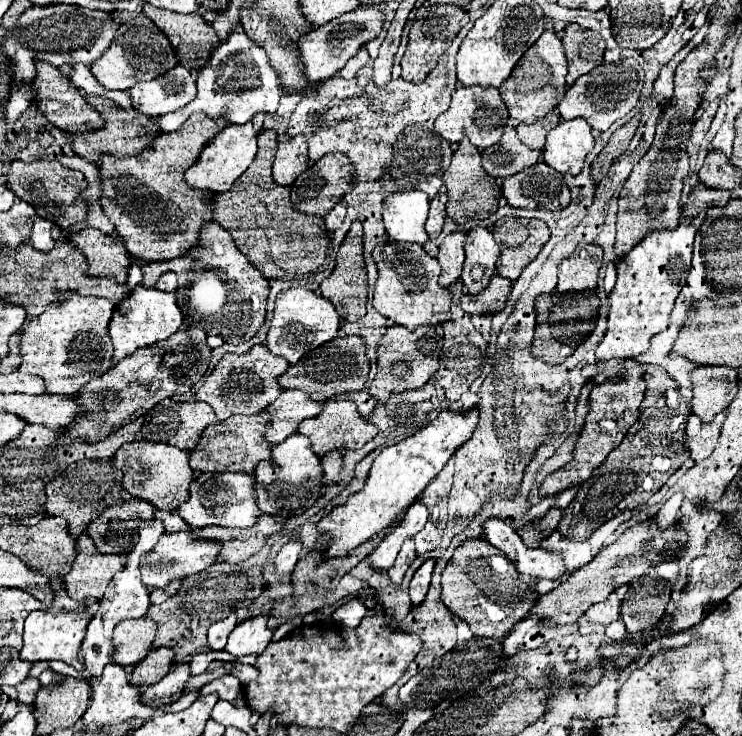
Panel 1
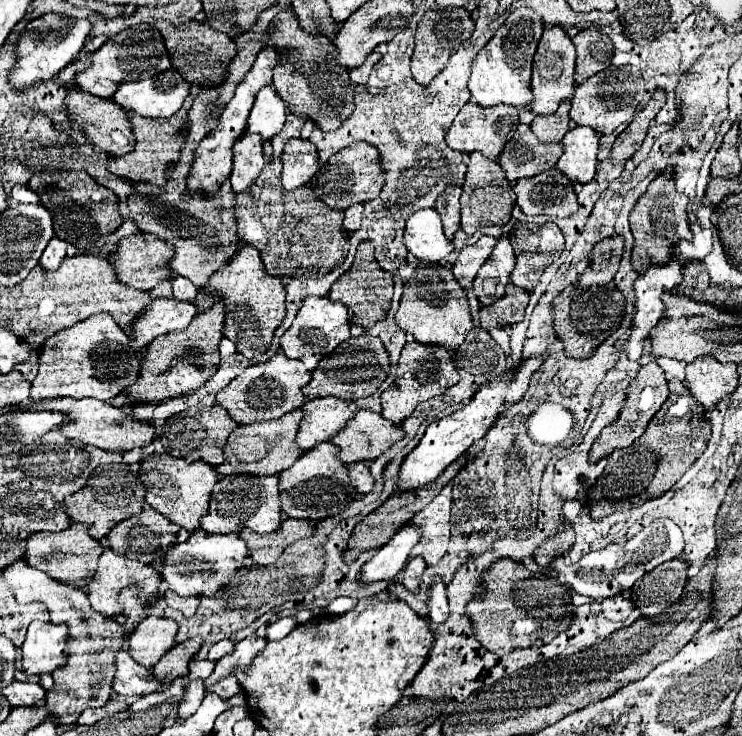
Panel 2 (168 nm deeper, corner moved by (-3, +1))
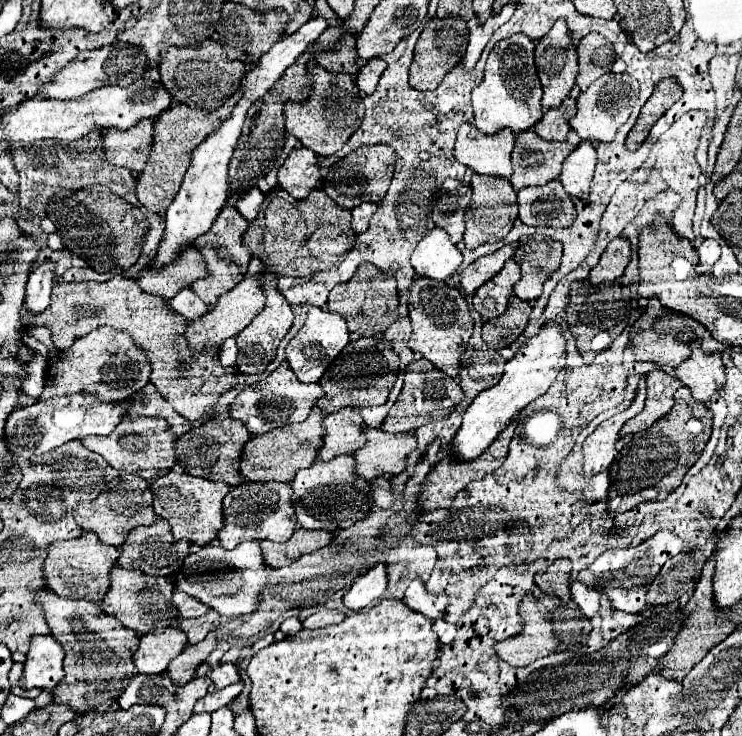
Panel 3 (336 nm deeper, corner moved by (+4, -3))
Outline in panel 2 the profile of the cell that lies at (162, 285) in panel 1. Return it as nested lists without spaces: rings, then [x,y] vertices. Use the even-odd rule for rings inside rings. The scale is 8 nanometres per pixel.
[[[175,276],[173,278],[173,296],[179,300],[187,300],[193,302],[197,296],[197,288],[183,276]]]

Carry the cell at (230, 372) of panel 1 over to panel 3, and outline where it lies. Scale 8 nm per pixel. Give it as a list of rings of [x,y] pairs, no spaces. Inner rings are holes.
[[[278,366],[264,382],[258,382],[250,388],[246,388],[232,404],[230,412],[232,418],[240,420],[248,432],[252,434],[266,434],[274,428],[282,428],[286,424],[294,424],[294,422],[304,422],[308,418],[308,414],[312,412],[314,404],[318,398],[324,396],[324,390],[320,384],[302,384],[296,374],[286,366]]]

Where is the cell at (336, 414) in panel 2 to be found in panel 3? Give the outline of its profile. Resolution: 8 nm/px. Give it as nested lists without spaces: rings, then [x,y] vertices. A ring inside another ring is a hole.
[[[346,408],[336,414],[326,414],[324,426],[326,436],[318,452],[322,460],[330,460],[340,454],[354,454],[366,442],[366,424],[358,408]]]

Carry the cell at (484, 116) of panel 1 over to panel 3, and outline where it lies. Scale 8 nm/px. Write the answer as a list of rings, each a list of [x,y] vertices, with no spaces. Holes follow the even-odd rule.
[[[462,124],[458,130],[454,156],[460,164],[472,168],[478,174],[508,180],[512,176],[512,148],[514,134],[510,130],[500,130],[494,136],[486,136],[480,134],[476,126]]]

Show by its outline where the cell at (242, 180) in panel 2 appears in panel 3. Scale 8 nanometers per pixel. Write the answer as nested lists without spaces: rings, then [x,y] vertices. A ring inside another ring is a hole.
[[[252,188],[250,192],[242,194],[236,198],[238,202],[238,212],[248,220],[248,222],[254,222],[260,214],[260,208],[264,204],[264,194],[258,190],[258,188]]]

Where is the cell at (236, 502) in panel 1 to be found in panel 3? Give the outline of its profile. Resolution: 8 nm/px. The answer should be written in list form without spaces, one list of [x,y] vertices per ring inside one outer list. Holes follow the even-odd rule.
[[[244,482],[240,486],[234,486],[228,496],[224,498],[224,528],[218,532],[218,544],[226,550],[234,550],[240,542],[248,540],[274,540],[274,542],[286,542],[294,530],[298,528],[296,522],[296,510],[292,510],[292,486],[280,484],[280,482]]]

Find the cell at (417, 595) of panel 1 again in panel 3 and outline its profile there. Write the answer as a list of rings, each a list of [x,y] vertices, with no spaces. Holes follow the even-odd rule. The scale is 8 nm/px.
[[[436,620],[436,622],[434,622],[434,630],[436,630],[436,634],[440,636],[440,642],[442,642],[442,644],[450,644],[450,642],[456,638],[456,626],[446,624],[444,620]]]

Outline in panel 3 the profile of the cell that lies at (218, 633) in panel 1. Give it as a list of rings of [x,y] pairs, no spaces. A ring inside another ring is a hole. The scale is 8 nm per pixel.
[[[220,664],[218,668],[208,672],[208,678],[214,682],[216,690],[222,690],[222,688],[226,688],[230,684],[240,682],[240,676],[238,676],[238,670],[236,670],[234,664]]]

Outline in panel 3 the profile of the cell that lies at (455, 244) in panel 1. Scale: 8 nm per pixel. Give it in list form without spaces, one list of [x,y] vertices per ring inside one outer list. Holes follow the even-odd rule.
[[[502,246],[500,250],[496,250],[492,256],[484,256],[476,262],[472,262],[464,272],[462,272],[462,290],[466,290],[466,294],[474,294],[484,282],[488,282],[488,278],[494,278],[502,268],[504,262],[508,262],[510,258],[514,258],[514,246]]]

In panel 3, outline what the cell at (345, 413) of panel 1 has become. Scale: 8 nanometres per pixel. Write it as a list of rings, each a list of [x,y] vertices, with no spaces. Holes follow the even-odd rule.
[[[366,428],[366,446],[356,450],[356,472],[360,478],[398,476],[406,468],[406,458],[418,448],[414,434],[388,434],[382,428]]]

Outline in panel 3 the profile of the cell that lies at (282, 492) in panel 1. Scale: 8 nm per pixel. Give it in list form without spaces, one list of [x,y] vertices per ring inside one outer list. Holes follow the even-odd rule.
[[[338,456],[330,462],[316,462],[310,468],[298,470],[294,482],[294,508],[298,524],[308,530],[336,532],[364,520],[374,506],[372,484],[356,474],[356,460],[352,456]]]

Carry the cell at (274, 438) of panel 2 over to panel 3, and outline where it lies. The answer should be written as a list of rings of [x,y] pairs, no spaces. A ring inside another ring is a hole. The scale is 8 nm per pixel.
[[[314,406],[312,414],[300,424],[288,424],[284,428],[272,430],[268,434],[254,436],[248,446],[244,446],[244,456],[240,462],[242,476],[246,480],[276,480],[276,482],[292,482],[296,470],[312,466],[316,458],[316,450],[320,450],[320,442],[324,440],[324,412]]]

